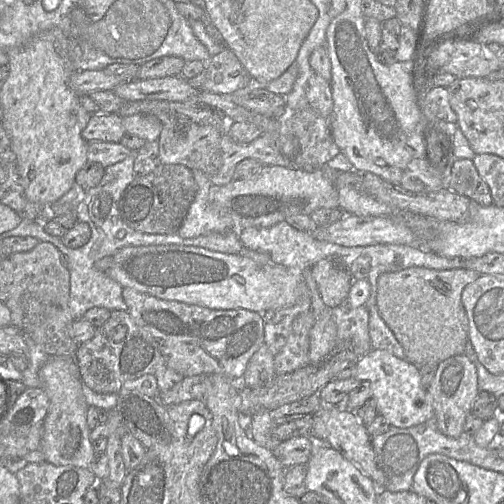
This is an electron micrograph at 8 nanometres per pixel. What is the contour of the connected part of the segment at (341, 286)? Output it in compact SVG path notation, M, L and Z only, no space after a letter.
M321 259L311 268L320 297L327 307L333 308L346 301L353 278L340 261Z

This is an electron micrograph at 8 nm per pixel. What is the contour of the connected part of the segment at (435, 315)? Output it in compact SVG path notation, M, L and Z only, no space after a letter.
M410 267L396 272L383 273L378 277L376 307L378 312L404 349L406 359L416 367L435 364L455 355L464 354L469 340L469 322L462 304L464 288L478 279L480 274L470 269L434 270Z

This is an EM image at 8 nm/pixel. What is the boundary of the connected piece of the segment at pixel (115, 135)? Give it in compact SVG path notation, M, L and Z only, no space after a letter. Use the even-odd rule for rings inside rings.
M117 113L92 115L82 131L82 136L87 142L119 143L126 132L122 119Z

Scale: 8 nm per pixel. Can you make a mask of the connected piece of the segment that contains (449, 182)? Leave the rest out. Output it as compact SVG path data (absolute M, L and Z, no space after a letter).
M456 159L454 161L451 170L446 174L446 187L482 206L493 205L490 188L480 177L470 159Z

